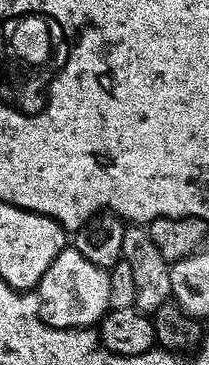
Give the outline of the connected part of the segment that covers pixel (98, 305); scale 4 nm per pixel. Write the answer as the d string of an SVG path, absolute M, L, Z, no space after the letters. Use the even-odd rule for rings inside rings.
M65 247L42 275L35 295L40 300L39 315L47 325L55 329L86 329L95 326L109 310L110 275L108 270L87 262L78 250Z

